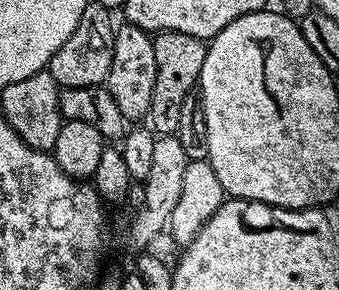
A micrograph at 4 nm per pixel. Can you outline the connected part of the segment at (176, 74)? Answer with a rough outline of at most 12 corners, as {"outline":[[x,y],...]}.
{"outline":[[154,37],[157,78],[149,124],[174,136],[196,91],[208,41]]}

